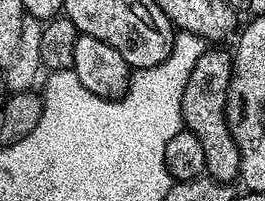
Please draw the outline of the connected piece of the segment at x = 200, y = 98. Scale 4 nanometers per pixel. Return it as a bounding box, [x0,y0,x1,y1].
[182,47,240,183]

